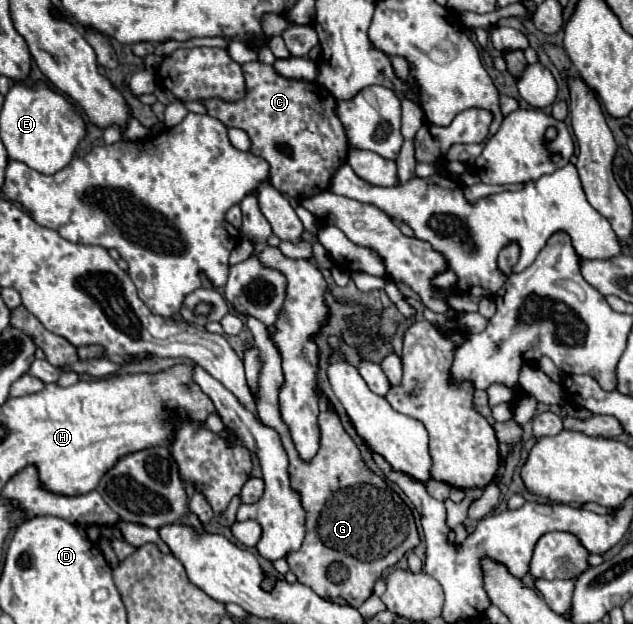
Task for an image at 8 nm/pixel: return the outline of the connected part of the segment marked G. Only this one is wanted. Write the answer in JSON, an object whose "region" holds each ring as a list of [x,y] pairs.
{"region":[[[247,318],[247,326],[253,334],[253,344],[261,350],[261,358],[265,358],[265,366],[261,370],[261,386],[257,392],[257,414],[261,418],[263,424],[273,426],[283,440],[283,446],[289,454],[289,474],[291,474],[291,482],[293,488],[301,494],[303,506],[307,510],[307,534],[305,534],[305,542],[301,546],[301,550],[287,554],[287,562],[291,572],[297,576],[297,580],[303,586],[309,586],[317,596],[321,598],[345,598],[351,606],[361,606],[373,592],[373,584],[375,580],[383,574],[383,570],[395,566],[409,550],[413,550],[415,546],[419,546],[419,534],[415,528],[415,520],[413,514],[409,510],[409,506],[399,498],[399,494],[395,494],[389,484],[373,474],[365,462],[361,460],[361,452],[357,448],[357,444],[349,438],[349,434],[345,432],[341,420],[337,418],[337,414],[329,414],[329,412],[319,412],[319,450],[317,454],[307,462],[301,460],[299,452],[295,450],[295,444],[291,440],[289,428],[281,418],[279,412],[279,390],[285,382],[283,378],[283,368],[281,368],[281,356],[275,348],[275,344],[271,342],[265,326],[261,326],[261,322],[257,322],[255,318]]]}

